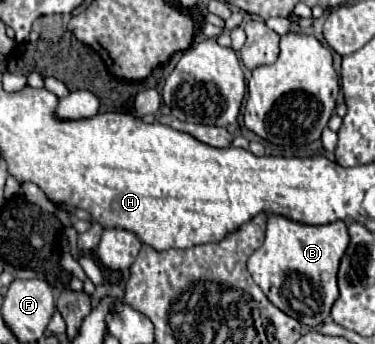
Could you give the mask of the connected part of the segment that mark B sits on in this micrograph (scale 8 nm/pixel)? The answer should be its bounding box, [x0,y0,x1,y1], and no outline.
[247,214,349,328]

